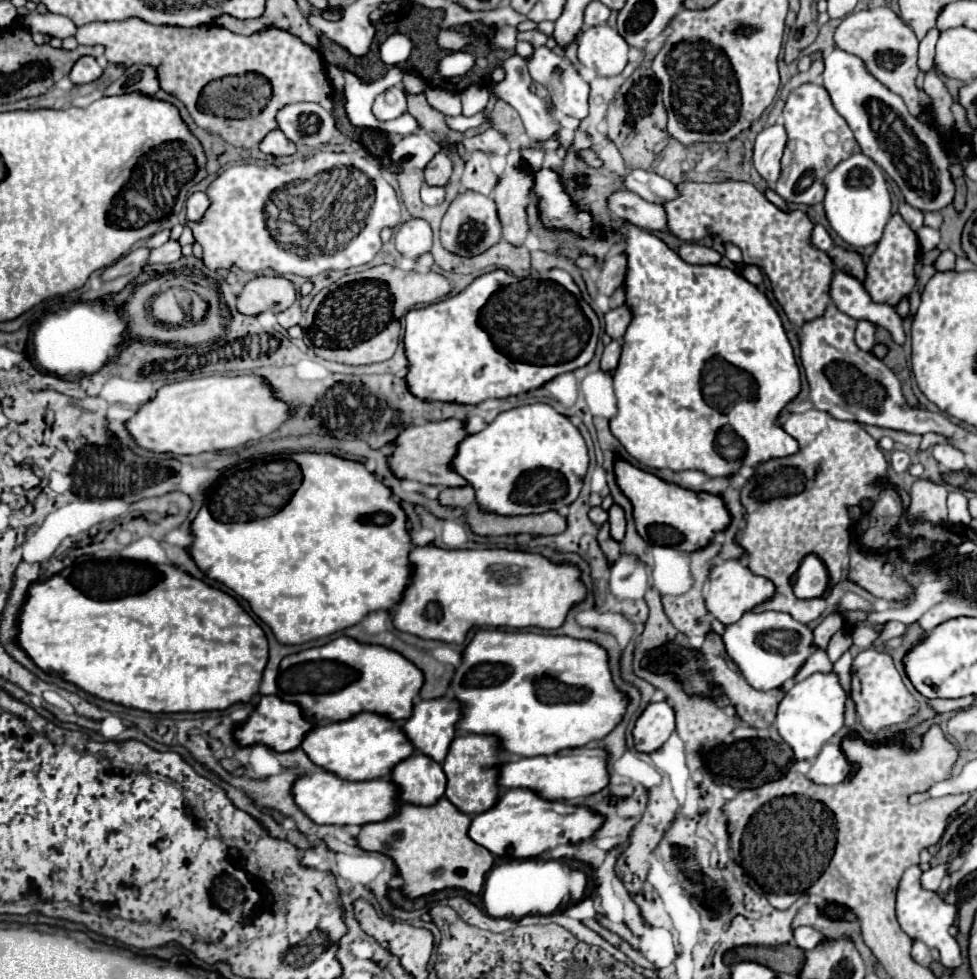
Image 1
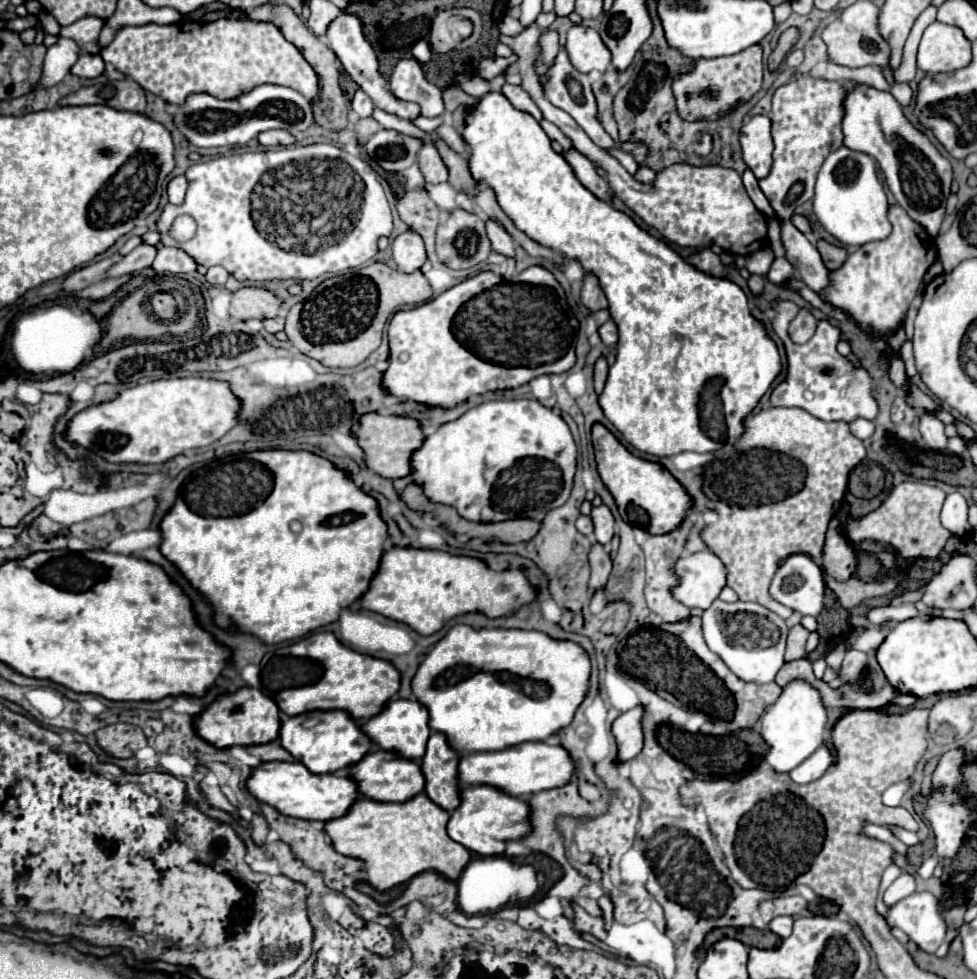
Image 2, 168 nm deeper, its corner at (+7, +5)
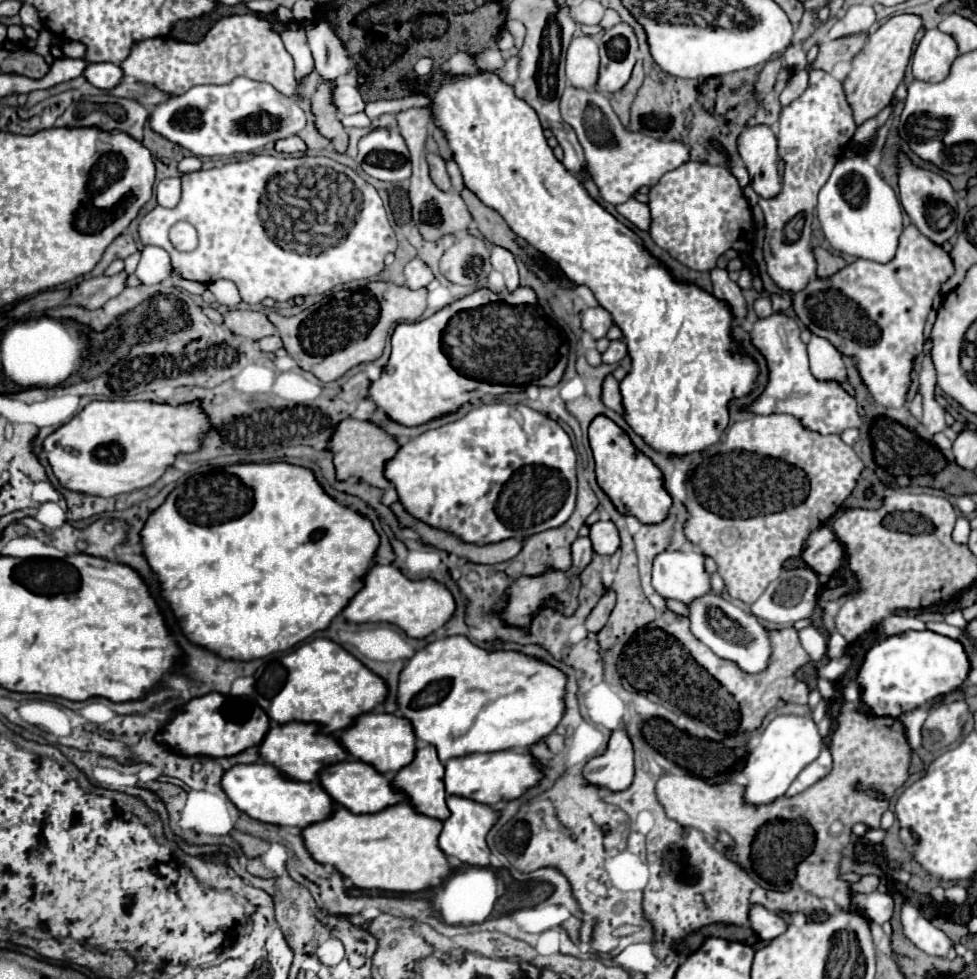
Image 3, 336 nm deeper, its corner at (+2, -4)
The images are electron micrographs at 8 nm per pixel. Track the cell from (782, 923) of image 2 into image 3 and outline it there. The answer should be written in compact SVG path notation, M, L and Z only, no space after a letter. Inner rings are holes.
M761 905L749 907L749 923L759 939L775 939L787 929L787 923L777 913L767 911Z

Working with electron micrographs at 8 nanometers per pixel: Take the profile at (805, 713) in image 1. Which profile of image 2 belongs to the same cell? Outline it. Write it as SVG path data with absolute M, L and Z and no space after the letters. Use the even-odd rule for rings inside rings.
M792 680L782 688L780 698L762 716L762 738L770 746L766 760L776 772L790 772L822 744L828 714L822 694L806 680Z

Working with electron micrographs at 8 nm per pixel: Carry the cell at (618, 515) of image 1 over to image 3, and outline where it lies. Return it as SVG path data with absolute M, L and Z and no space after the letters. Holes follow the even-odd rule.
M597 521L589 527L589 539L597 555L613 555L619 549L619 531L611 521Z

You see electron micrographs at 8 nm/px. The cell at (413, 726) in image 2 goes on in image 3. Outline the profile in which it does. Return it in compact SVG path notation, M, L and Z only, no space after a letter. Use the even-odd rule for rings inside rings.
M363 713L359 715L337 739L345 751L349 751L351 757L355 757L361 763L367 763L375 767L381 775L387 779L393 779L393 775L411 763L413 751L415 751L415 735L411 731L411 723L403 717L387 715L387 713Z

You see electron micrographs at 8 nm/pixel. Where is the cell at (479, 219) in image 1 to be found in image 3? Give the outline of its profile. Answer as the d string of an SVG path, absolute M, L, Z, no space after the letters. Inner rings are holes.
M465 235L449 251L445 251L439 269L451 283L477 287L491 273L489 247L483 239Z

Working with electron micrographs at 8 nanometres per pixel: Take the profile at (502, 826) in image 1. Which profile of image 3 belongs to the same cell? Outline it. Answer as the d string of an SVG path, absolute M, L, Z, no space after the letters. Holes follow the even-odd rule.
M447 797L447 807L451 815L449 819L443 821L443 831L439 835L439 849L447 857L455 857L461 863L489 867L489 847L485 843L485 835L497 821L497 813L491 807L485 807L481 803L473 803L471 799L461 799L461 797Z

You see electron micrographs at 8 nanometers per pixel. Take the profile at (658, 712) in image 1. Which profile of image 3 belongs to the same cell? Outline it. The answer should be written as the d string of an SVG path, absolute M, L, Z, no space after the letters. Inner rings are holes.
M621 729L621 731L613 731L613 733L611 733L611 739L609 739L609 743L607 743L605 753L589 759L581 773L583 773L583 779L585 779L589 785L605 787L605 789L609 789L609 791L613 791L613 793L627 789L627 787L633 783L633 745L631 745L627 733L625 733L623 729Z

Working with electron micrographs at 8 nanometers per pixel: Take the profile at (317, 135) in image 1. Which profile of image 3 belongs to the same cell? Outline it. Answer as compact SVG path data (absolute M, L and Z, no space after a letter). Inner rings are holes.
M241 77L233 79L233 83L197 85L183 95L171 95L167 101L155 105L155 109L149 113L149 125L157 135L189 149L197 157L229 157L235 153L255 153L267 143L297 135L305 127L305 113L291 97L281 95L269 83Z

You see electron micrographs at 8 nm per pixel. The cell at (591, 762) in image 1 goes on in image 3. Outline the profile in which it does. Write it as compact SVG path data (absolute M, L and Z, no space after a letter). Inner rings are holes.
M495 751L493 755L463 755L461 759L449 759L445 763L445 793L465 797L483 805L499 805L521 797L529 787L541 779L539 763L521 751Z

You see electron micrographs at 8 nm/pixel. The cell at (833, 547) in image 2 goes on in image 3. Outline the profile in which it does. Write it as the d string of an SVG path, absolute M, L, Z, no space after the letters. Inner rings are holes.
M819 527L809 535L801 559L819 575L833 575L843 561L843 547L829 527Z

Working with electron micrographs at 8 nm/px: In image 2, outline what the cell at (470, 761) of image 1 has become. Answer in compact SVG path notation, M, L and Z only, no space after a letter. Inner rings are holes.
M432 732L426 754L422 758L422 772L426 776L426 794L440 808L452 812L460 806L460 784L456 778L456 766L460 754L448 746L448 738L440 732Z

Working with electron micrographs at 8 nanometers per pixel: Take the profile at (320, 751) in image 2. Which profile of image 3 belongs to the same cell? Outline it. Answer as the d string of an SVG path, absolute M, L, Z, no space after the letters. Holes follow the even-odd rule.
M273 723L265 735L265 739L259 745L259 757L265 763L273 763L281 771L281 775L289 775L289 779L297 781L313 781L317 779L317 773L331 765L347 759L347 751L329 735L319 733L319 727L313 723L285 723L277 725Z

